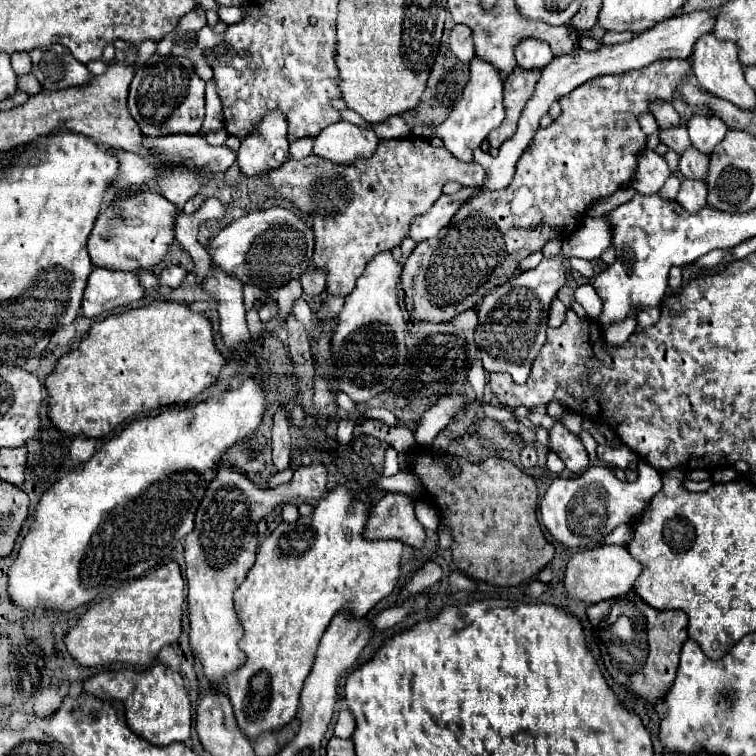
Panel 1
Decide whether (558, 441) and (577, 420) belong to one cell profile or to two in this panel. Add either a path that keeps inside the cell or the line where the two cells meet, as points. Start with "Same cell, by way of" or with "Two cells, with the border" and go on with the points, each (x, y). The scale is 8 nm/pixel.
Two cells, with the border (558, 423), (565, 426), (570, 432), (572, 432), (572, 434), (577, 434), (579, 436)

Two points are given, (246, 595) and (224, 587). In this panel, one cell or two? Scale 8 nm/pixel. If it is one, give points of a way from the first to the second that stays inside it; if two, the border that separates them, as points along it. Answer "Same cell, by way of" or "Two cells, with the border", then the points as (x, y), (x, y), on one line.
Two cells, with the border (243, 650), (238, 645), (241, 638), (243, 638), (244, 630), (235, 608), (234, 593), (245, 581), (249, 570), (253, 567), (260, 542)

